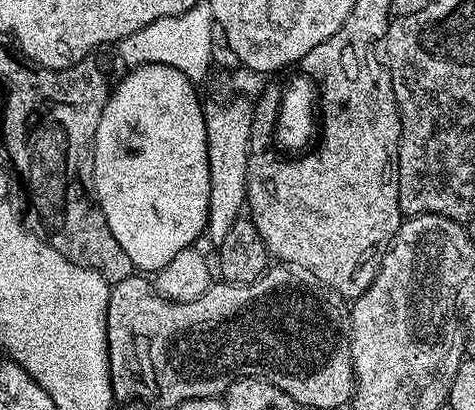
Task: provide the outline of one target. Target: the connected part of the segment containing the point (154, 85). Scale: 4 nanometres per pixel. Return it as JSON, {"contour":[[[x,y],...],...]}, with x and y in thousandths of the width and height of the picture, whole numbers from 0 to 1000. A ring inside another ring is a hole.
{"contour":[[[293,159],[276,166],[274,178],[257,200],[242,205],[232,222],[232,239],[211,280],[211,300],[202,310],[198,341],[198,476],[206,483],[206,500],[215,510],[219,534],[244,573],[244,593],[261,602],[269,632],[278,632],[284,659],[307,671],[331,668],[335,656],[354,651],[379,612],[402,605],[417,576],[436,566],[442,546],[438,515],[442,512],[442,410],[438,407],[438,329],[434,327],[434,266],[417,249],[411,200],[398,198],[387,180],[371,173],[371,163],[352,159]]]}

